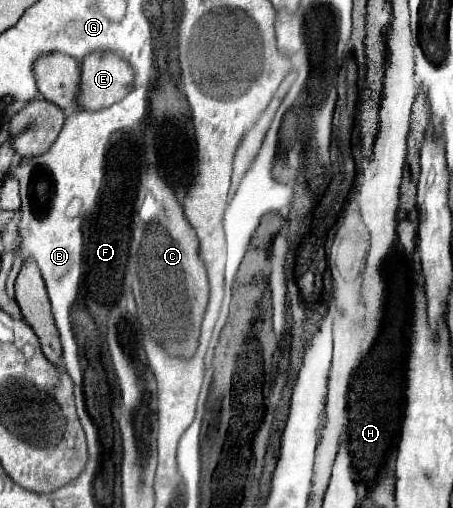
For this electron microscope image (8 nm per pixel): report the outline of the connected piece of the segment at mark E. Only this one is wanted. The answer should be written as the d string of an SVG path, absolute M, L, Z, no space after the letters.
M97 51L81 63L81 83L77 95L79 109L105 109L121 101L133 83L131 67L115 53Z

